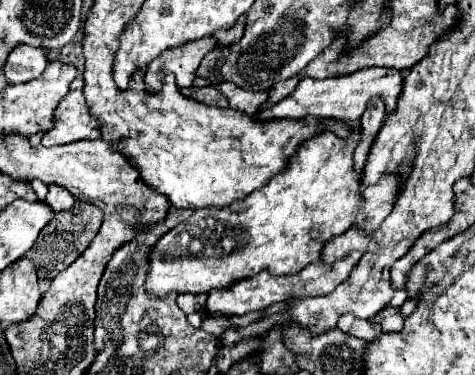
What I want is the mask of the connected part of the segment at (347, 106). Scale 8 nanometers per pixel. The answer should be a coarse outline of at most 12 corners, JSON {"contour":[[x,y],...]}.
{"contour":[[388,67],[302,79],[258,119],[360,121],[370,99],[386,115],[404,77]]}

